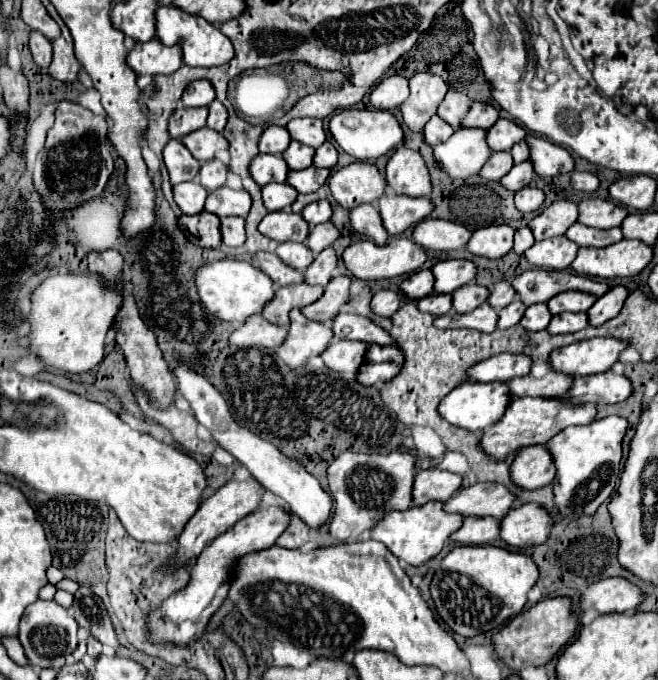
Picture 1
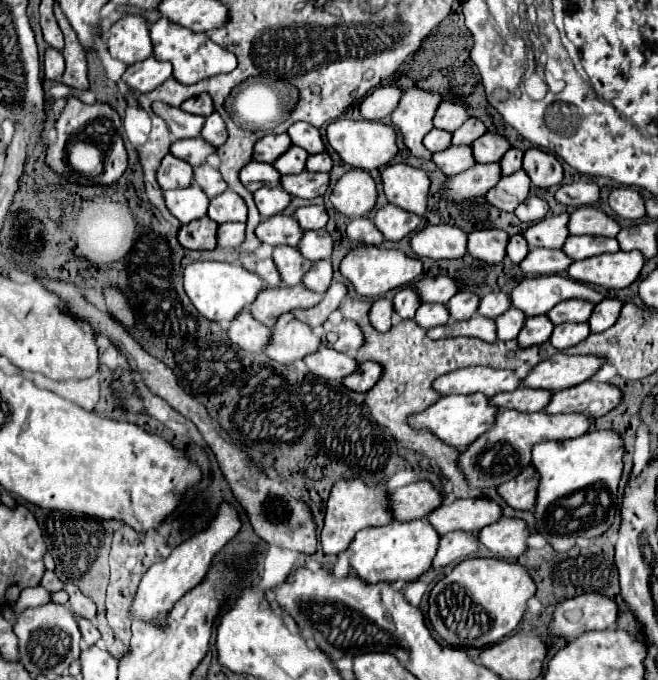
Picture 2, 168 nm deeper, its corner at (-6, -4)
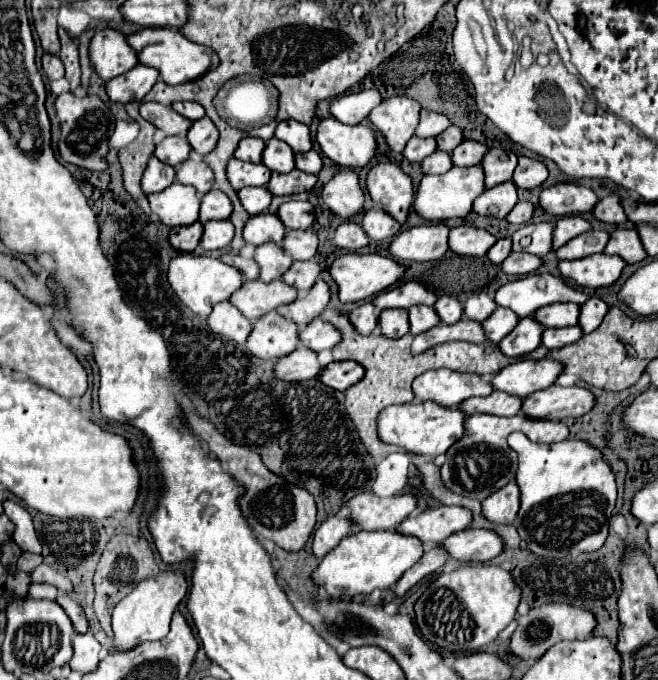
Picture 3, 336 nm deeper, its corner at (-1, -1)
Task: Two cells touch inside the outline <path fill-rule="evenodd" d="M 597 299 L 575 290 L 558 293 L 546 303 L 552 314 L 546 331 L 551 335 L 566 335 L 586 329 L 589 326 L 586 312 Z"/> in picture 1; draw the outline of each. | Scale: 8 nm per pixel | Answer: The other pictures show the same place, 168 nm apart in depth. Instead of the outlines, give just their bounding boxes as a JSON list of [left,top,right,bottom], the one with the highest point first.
[[546,290,597,316],[547,312,589,335]]

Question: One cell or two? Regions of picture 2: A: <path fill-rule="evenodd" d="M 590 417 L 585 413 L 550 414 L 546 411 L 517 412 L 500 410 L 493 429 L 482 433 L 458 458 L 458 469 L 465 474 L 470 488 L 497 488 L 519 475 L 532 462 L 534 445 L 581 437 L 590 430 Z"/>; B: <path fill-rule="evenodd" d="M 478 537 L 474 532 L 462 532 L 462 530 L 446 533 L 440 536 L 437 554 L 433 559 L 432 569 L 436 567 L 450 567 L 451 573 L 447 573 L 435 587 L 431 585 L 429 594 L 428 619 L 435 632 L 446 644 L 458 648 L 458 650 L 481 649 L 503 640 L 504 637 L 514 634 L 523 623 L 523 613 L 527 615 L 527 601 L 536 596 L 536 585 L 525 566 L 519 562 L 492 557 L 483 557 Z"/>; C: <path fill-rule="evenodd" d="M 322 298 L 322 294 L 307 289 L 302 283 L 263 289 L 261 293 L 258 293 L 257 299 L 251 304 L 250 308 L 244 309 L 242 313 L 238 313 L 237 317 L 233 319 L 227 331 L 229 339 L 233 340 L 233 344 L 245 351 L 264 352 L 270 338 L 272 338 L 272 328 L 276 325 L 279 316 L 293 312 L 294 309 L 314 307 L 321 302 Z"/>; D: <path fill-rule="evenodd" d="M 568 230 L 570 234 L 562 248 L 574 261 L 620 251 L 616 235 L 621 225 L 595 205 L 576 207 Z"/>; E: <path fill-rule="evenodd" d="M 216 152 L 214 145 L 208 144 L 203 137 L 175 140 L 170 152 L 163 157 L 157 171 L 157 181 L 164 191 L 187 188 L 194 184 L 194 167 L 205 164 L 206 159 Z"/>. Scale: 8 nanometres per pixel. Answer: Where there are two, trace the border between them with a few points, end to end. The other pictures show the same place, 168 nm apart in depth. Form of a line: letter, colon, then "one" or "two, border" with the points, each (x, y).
A: one
B: two, border (479, 554), (462, 559), (450, 567)
C: two, border (249, 309), (258, 320), (271, 328)
D: two, border (569, 234), (594, 234), (615, 238)
E: two, border (169, 152), (186, 160), (193, 167)

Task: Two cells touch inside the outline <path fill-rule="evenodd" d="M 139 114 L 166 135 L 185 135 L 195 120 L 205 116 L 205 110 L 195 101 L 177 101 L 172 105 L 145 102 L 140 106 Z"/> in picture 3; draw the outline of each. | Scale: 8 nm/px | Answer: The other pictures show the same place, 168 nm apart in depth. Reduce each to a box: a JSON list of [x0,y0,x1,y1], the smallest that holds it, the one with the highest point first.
[[171,101,205,122],[139,102,193,135]]

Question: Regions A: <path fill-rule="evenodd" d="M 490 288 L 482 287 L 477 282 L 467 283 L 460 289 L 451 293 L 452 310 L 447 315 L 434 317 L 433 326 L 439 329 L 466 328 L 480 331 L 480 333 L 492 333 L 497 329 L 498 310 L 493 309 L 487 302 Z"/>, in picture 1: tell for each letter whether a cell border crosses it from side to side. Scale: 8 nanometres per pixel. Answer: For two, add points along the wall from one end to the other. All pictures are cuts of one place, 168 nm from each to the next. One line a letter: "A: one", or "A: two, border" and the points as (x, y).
A: two, border (485, 302), (467, 312), (459, 313), (454, 309), (452, 310)

